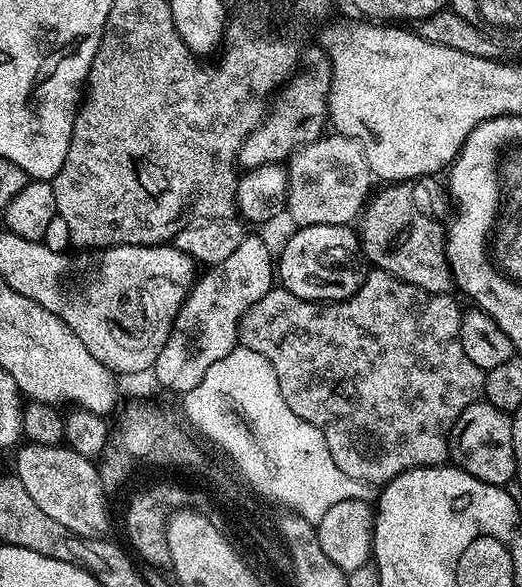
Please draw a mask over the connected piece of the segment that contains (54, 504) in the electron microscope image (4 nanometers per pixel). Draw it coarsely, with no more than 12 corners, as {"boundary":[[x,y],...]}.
{"boundary":[[26,442],[16,475],[60,526],[110,528],[95,461]]}

